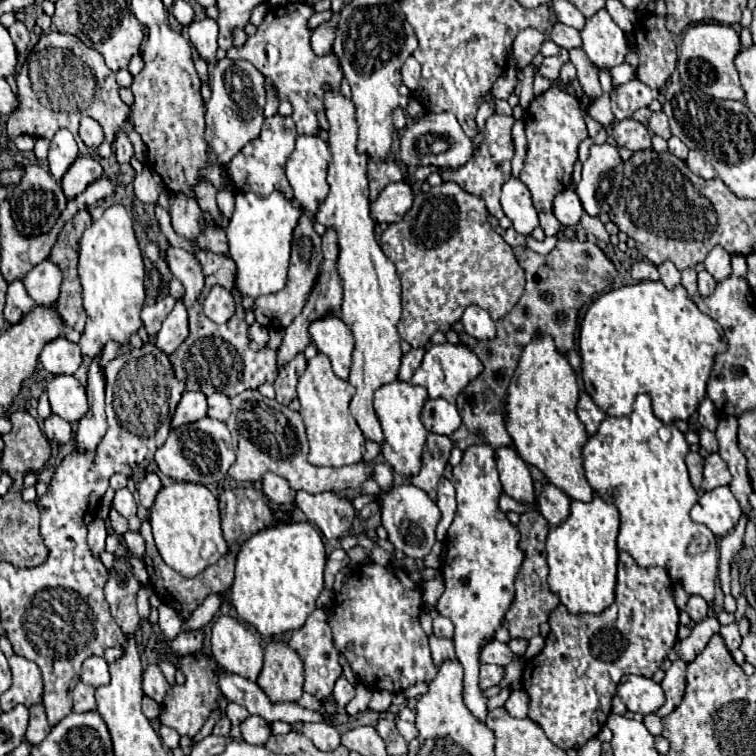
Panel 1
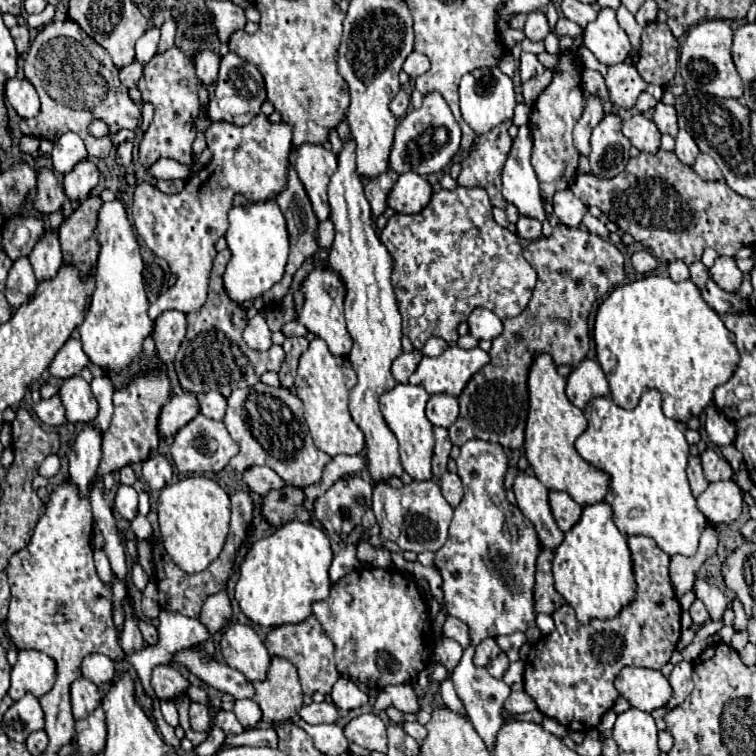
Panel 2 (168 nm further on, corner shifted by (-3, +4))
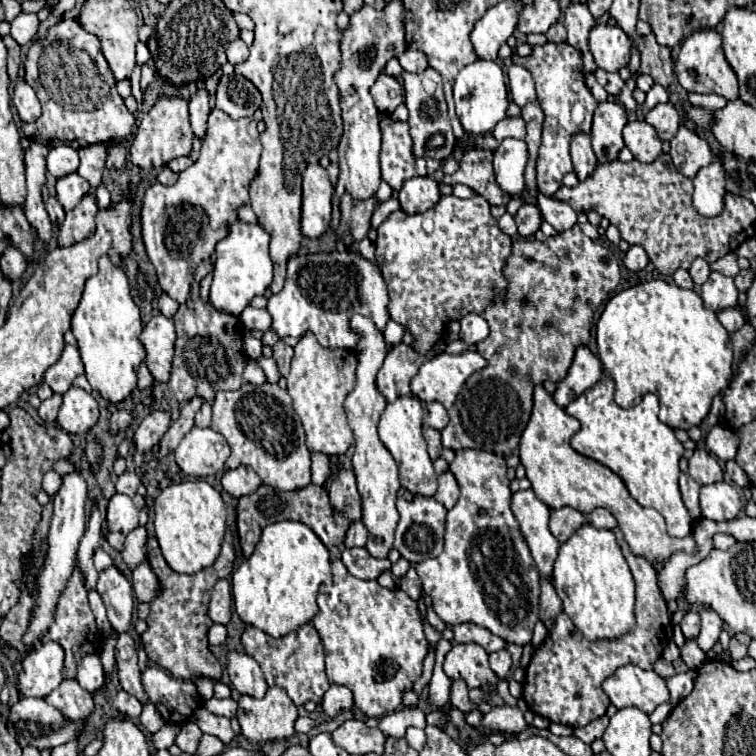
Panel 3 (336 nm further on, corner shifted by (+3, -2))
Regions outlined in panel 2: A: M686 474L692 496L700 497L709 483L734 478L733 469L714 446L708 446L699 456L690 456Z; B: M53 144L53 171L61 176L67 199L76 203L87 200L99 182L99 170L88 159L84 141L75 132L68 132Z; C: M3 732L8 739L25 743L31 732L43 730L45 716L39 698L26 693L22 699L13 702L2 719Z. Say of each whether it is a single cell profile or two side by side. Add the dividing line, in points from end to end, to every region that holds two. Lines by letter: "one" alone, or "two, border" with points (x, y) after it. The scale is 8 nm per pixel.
A: two, border (699, 456), (703, 477), (709, 482)
B: two, border (87, 158), (82, 159), (61, 176)
C: one

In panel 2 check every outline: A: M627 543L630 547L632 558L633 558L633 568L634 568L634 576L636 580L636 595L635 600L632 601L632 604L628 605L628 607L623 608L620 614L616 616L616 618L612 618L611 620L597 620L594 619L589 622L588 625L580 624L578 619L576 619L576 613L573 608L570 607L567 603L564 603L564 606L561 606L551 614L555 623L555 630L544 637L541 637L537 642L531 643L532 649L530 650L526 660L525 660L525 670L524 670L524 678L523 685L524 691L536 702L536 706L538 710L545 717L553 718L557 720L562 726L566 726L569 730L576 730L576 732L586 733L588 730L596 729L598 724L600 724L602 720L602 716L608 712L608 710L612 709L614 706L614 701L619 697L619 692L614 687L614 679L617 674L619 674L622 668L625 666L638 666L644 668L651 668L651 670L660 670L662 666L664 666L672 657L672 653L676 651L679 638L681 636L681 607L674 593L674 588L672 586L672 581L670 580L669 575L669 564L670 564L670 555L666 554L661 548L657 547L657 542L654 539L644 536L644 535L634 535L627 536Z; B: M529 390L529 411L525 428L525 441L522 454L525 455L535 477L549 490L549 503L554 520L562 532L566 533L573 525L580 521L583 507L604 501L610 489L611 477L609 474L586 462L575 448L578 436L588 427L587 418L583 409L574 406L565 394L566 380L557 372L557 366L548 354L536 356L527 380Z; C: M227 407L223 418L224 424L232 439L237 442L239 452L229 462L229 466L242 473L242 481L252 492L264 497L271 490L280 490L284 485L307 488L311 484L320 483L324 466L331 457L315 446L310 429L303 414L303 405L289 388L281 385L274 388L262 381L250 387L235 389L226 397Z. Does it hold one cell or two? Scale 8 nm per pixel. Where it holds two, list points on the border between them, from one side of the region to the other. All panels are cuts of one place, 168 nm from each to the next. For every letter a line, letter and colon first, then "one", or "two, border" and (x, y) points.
A: one
B: two, border (549, 491), (565, 491), (583, 506)
C: two, border (242, 473), (252, 465), (267, 465), (285, 484)

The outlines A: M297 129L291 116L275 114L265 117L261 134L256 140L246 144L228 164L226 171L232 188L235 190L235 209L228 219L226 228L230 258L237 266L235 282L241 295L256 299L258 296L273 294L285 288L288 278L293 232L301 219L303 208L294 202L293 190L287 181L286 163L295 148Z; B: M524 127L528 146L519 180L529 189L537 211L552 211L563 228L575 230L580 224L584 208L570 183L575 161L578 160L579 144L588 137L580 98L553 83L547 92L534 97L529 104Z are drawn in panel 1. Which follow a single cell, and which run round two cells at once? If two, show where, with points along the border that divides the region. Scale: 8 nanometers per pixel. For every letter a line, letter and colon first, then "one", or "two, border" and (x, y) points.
A: two, border (237, 190), (249, 189), (264, 196), (278, 190), (285, 196), (293, 199)
B: two, border (570, 187), (568, 186), (563, 189), (553, 199), (552, 210)

